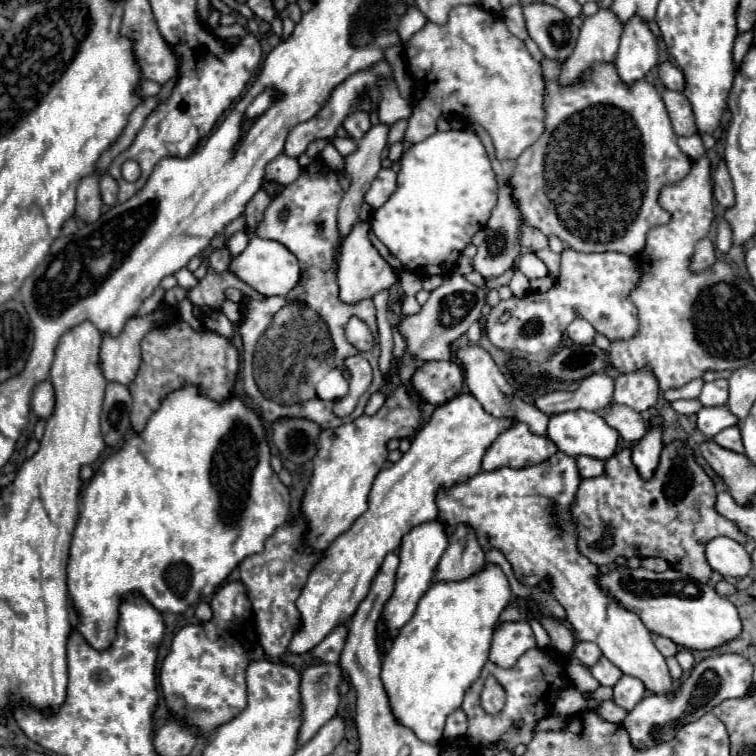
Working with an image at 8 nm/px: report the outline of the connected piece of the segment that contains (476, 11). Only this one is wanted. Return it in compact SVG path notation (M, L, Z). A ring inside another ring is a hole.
M455 6L449 12L449 20L445 24L425 22L425 26L405 42L407 68L417 84L421 84L419 100L413 108L413 116L409 118L409 128L405 132L405 140L415 144L425 140L427 136L437 132L437 120L447 114L459 114L465 120L473 120L481 124L495 146L495 154L499 162L515 160L527 146L531 146L545 130L545 112L543 112L543 76L541 64L531 58L523 40L513 36L503 18L483 10L481 6Z

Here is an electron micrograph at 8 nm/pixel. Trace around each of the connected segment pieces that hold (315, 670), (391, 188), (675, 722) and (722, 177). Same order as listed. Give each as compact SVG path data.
M315 664L309 666L301 676L301 702L303 702L303 724L299 730L299 746L307 744L319 728L331 720L339 706L339 684L343 670L339 664Z
M383 168L377 174L377 178L371 182L371 188L365 194L365 202L373 210L377 210L389 200L389 196L395 192L395 188L397 188L397 174L391 168Z
M739 654L711 656L695 664L691 674L683 678L681 686L671 696L667 694L645 696L623 720L623 726L627 728L635 748L651 748L675 738L681 726L685 726L687 722L699 720L715 706L719 706L723 700L745 696L751 686L753 686L753 664L747 658Z
M723 162L717 164L715 172L713 172L713 194L715 200L727 210L735 204L735 194L733 194L733 184L731 184L731 176L727 172L727 166Z

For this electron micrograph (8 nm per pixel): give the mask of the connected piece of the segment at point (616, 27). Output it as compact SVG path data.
M599 8L597 14L585 18L573 54L565 60L561 78L563 84L573 84L589 72L593 62L613 62L619 46L623 22L611 8Z

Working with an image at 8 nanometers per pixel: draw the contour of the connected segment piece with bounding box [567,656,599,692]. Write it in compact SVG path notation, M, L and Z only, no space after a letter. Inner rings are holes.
M571 656L571 660L569 660L569 664L567 664L567 672L569 672L569 676L571 676L571 680L573 680L573 684L575 684L577 688L581 688L581 690L585 690L585 692L593 692L593 690L599 688L599 682L589 674L589 670L587 670L585 666L581 666L573 656Z

